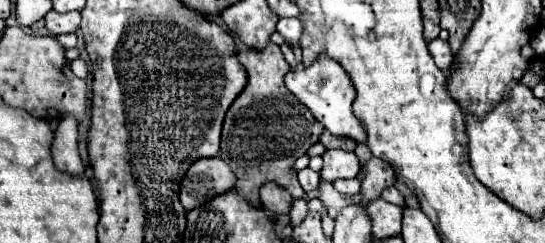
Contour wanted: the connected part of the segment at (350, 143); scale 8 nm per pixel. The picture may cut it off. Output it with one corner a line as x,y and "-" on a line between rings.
329,131
321,133
319,143
323,143
325,149
347,149
347,151
355,149
355,141
353,139
349,139
349,137
335,137

